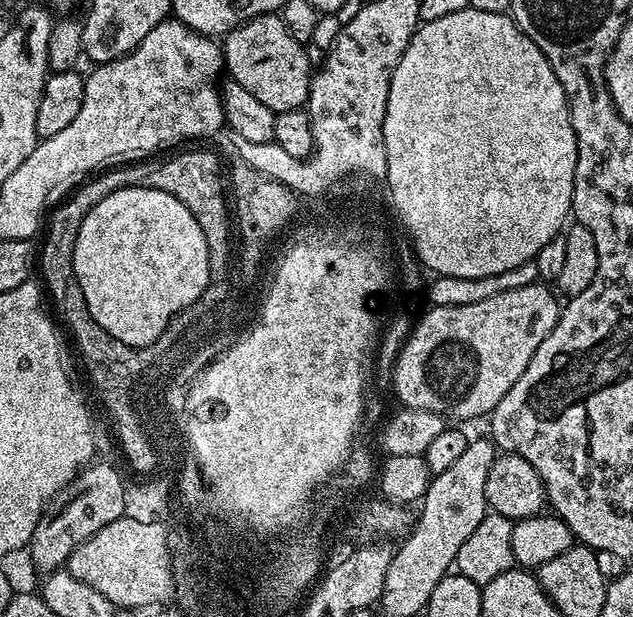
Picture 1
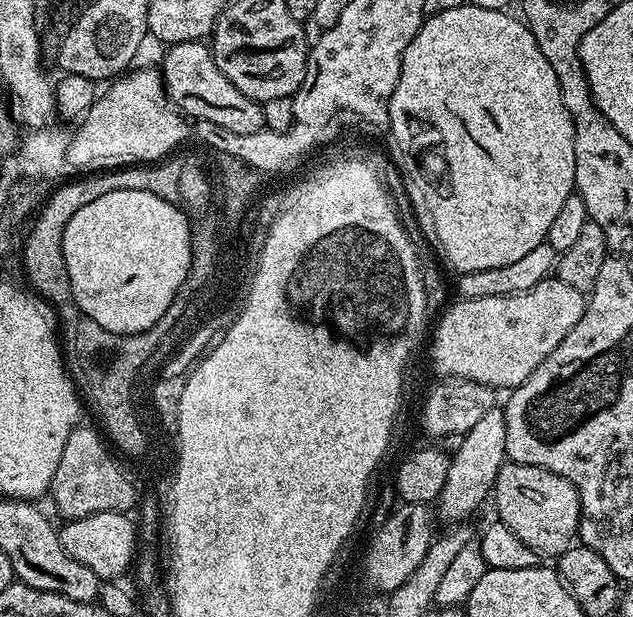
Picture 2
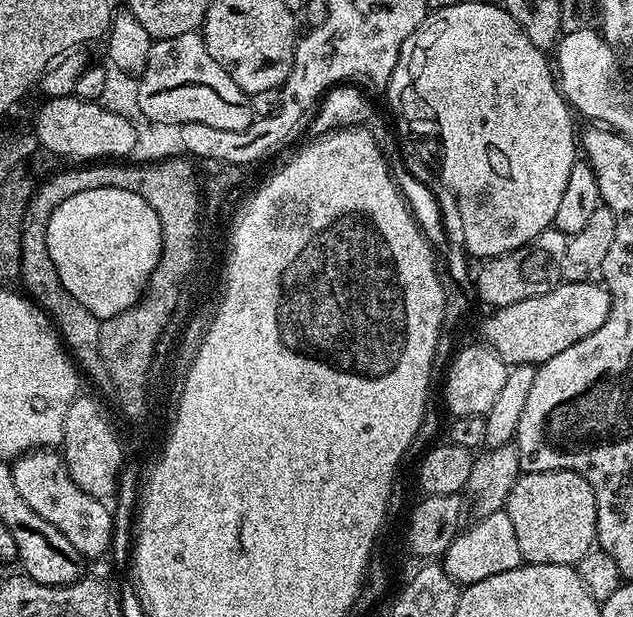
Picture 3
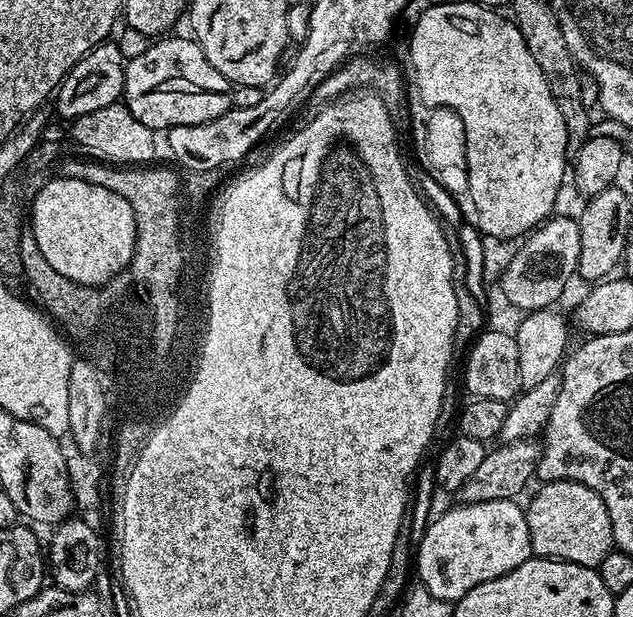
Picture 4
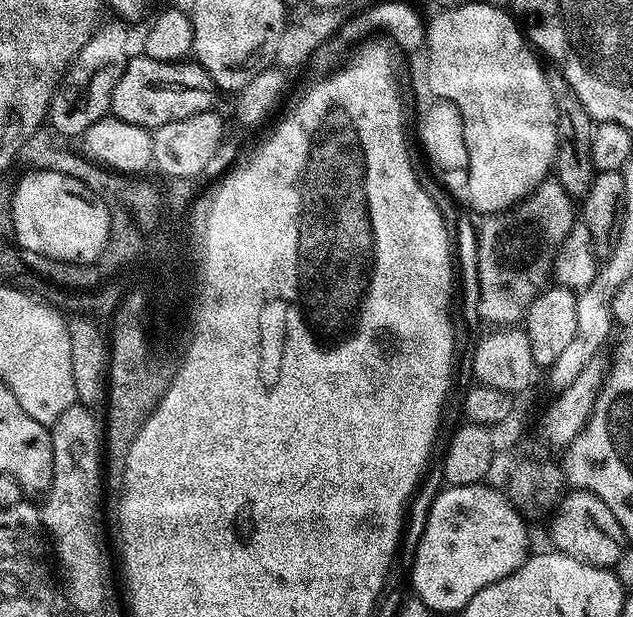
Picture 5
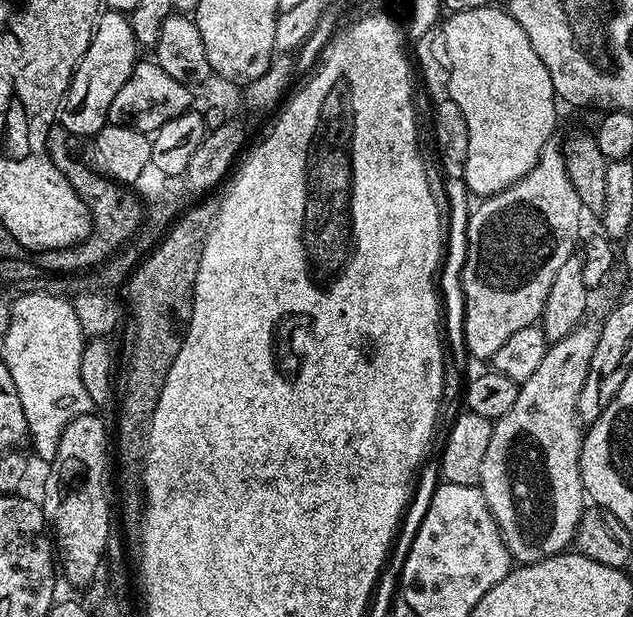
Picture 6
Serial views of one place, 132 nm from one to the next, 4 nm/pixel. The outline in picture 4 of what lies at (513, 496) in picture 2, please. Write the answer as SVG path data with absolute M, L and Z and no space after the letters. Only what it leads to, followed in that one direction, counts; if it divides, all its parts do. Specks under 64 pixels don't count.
M550 480L539 485L540 489L532 496L532 501L526 504L532 555L546 560L565 560L578 566L599 569L602 558L613 551L612 527L610 514L606 510L606 502L590 486L579 484L573 480Z

